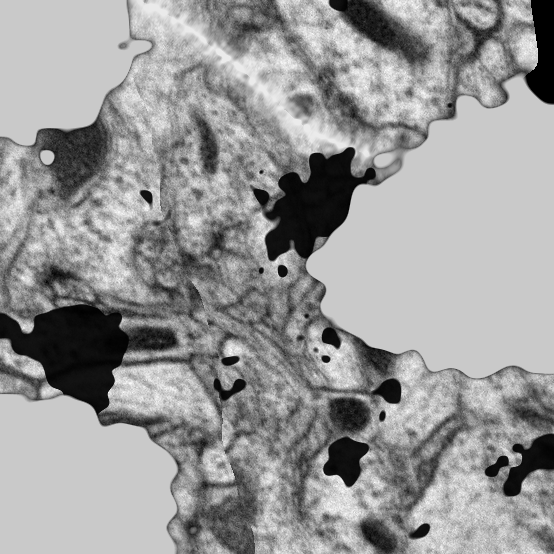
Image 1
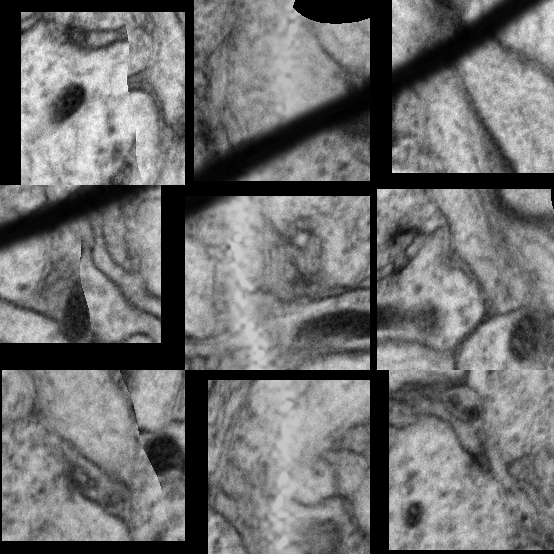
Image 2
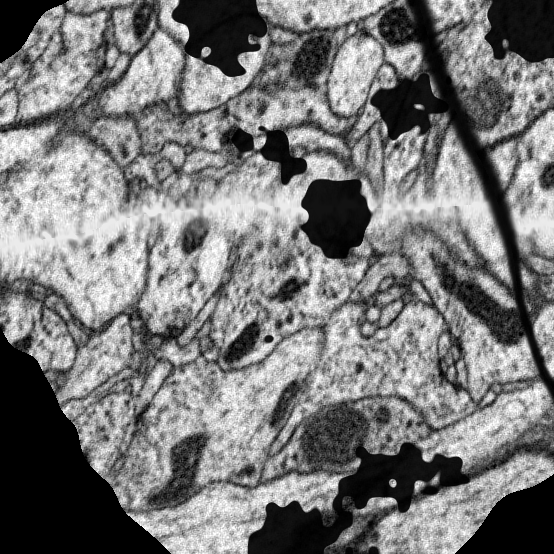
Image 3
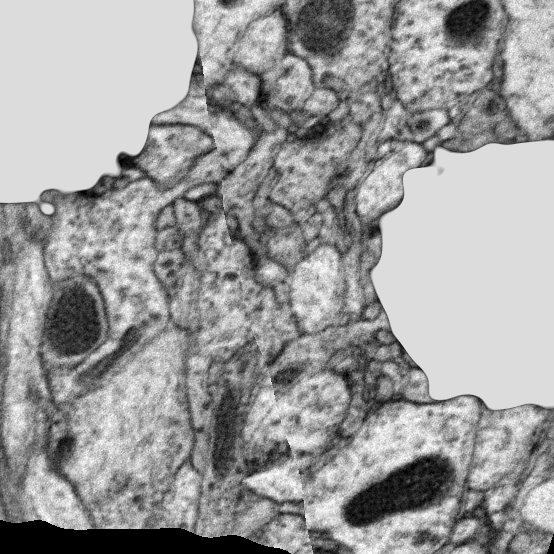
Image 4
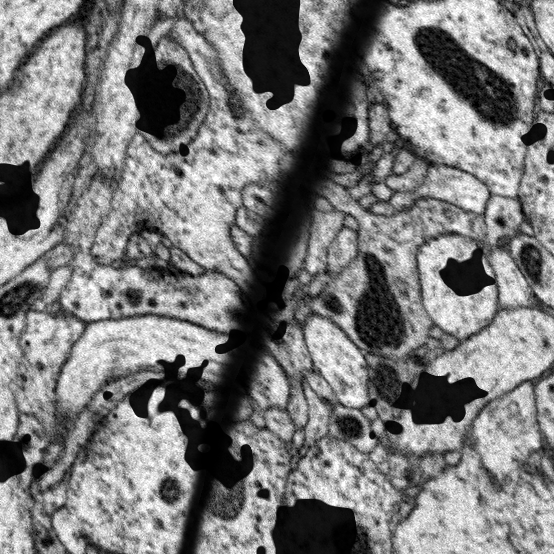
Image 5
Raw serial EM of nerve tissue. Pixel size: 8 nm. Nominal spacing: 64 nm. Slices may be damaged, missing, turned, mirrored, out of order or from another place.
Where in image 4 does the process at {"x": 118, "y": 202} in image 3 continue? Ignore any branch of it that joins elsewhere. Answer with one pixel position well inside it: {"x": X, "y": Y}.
{"x": 393, "y": 495}

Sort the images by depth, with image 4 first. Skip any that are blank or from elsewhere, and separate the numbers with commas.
4, 5, 1, 2, 3

